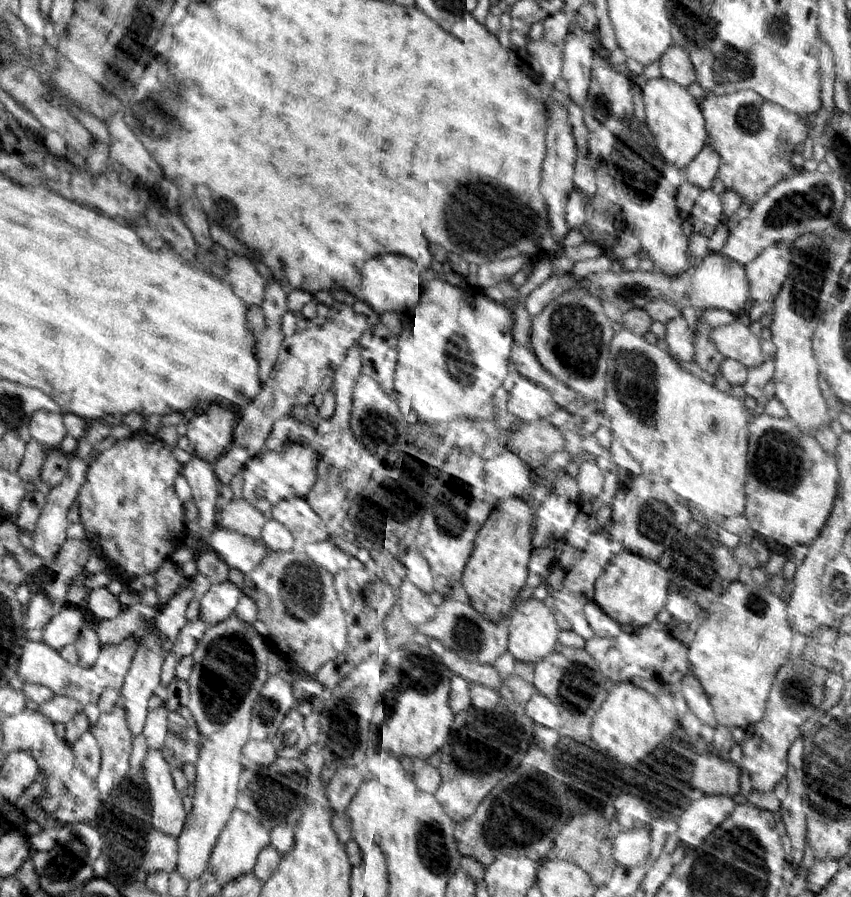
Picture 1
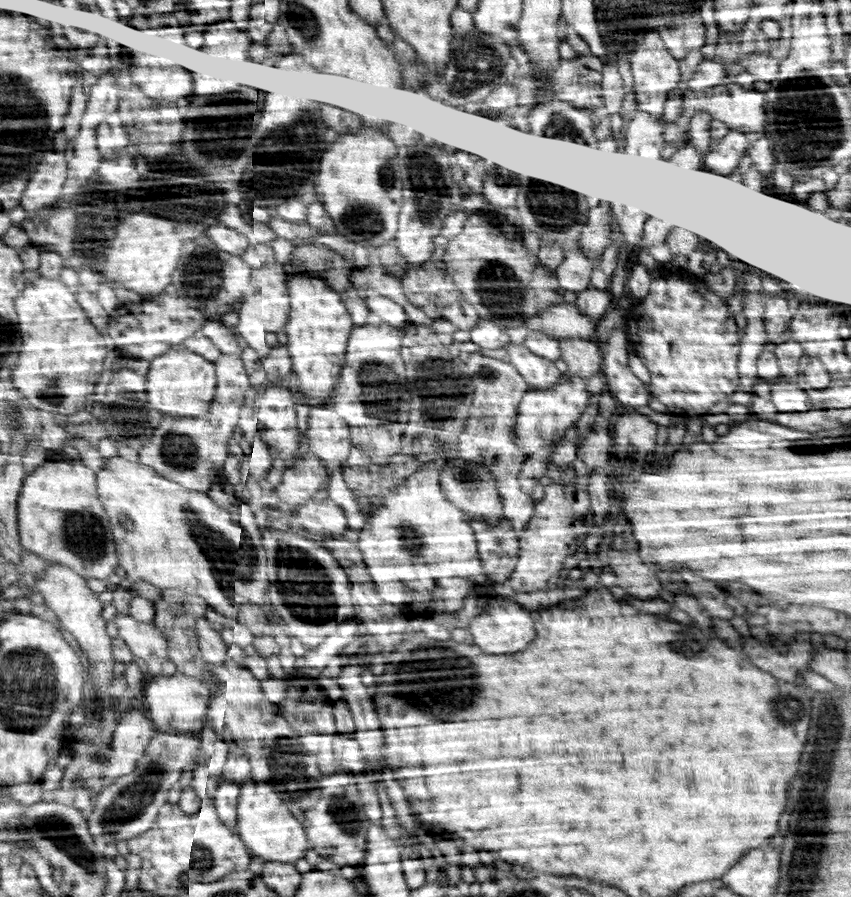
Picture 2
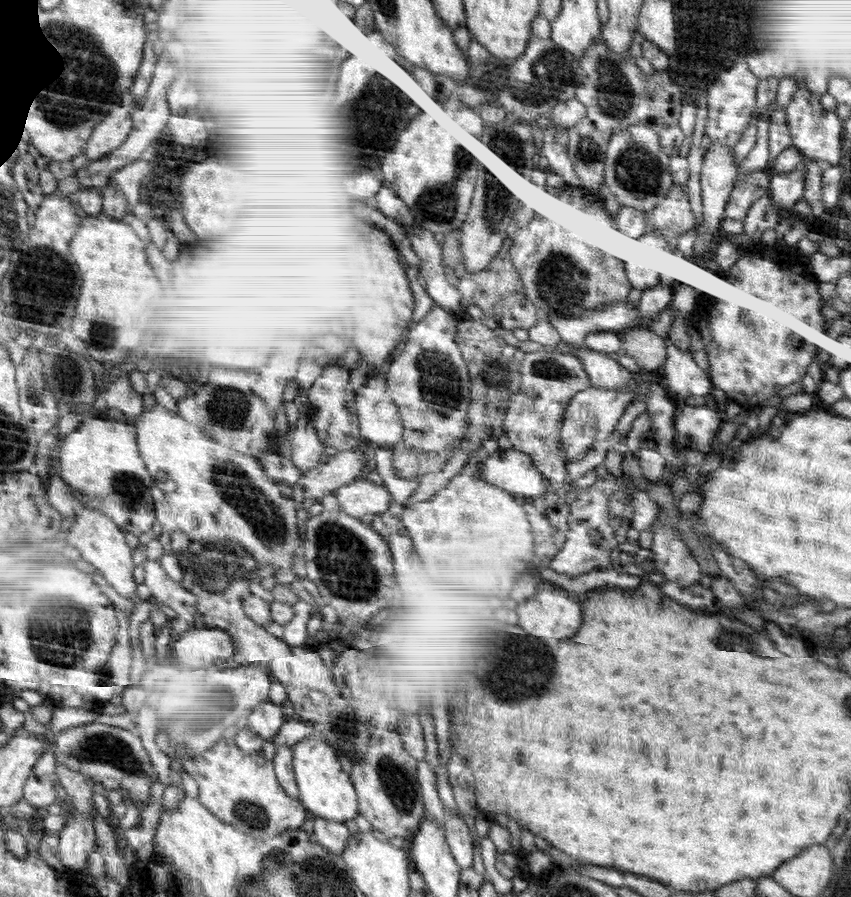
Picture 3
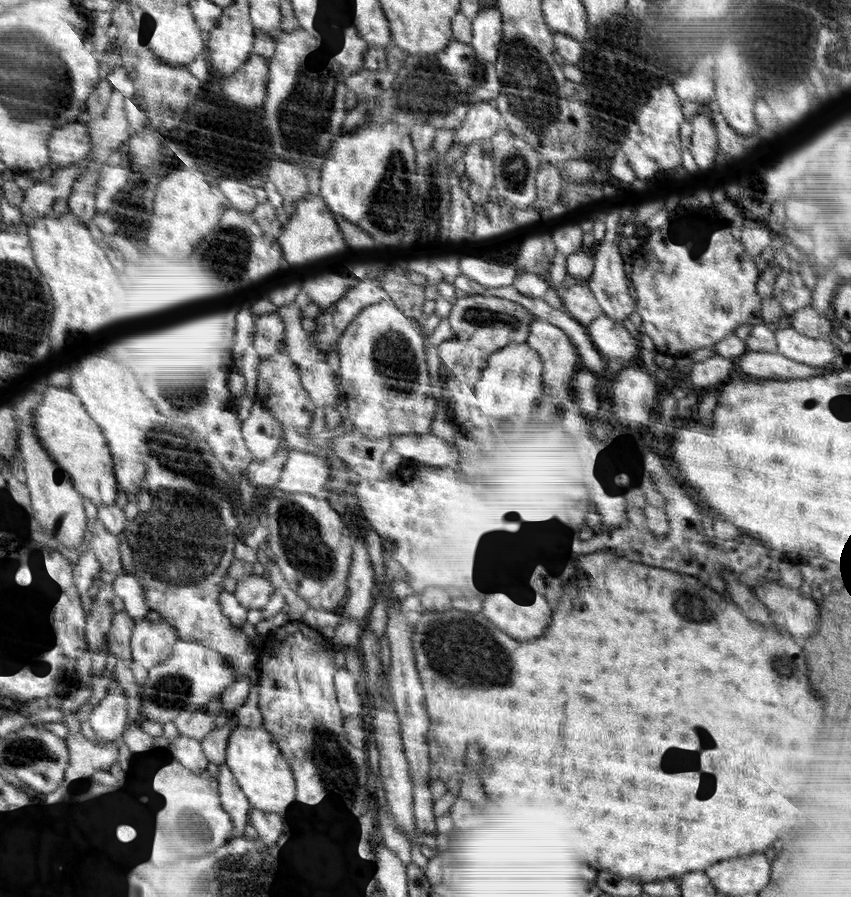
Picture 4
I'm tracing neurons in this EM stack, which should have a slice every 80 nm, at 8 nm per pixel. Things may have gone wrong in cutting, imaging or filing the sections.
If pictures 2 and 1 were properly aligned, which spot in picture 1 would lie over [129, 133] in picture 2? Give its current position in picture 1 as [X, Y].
[612, 840]

